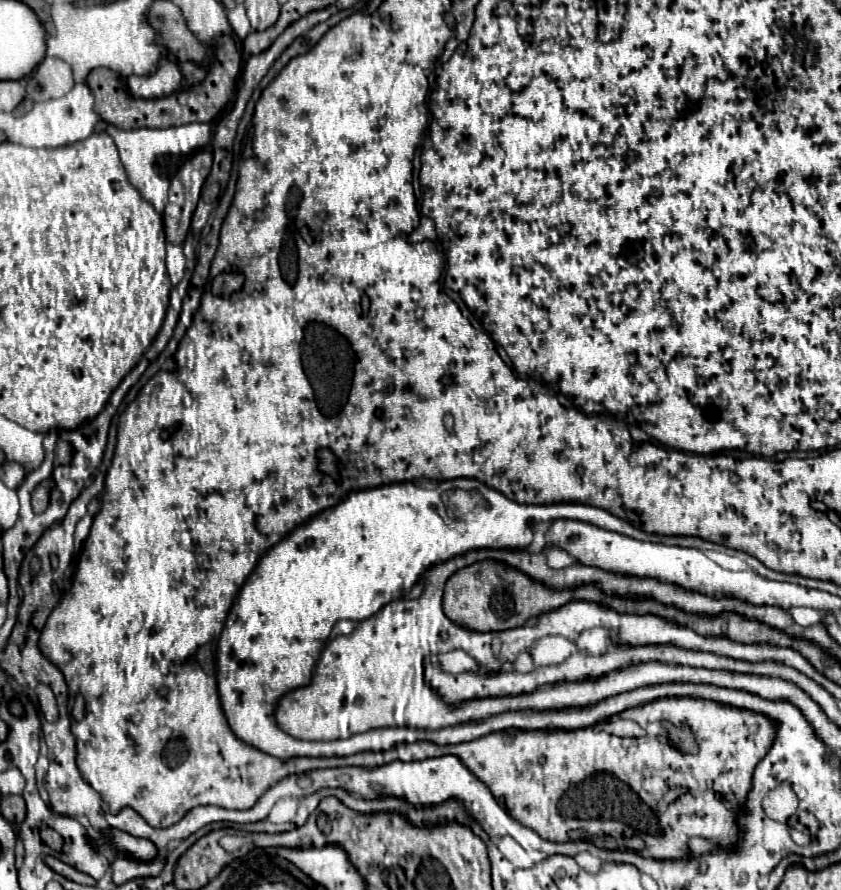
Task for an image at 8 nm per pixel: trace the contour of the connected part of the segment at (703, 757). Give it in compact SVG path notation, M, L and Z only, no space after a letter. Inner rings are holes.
M663 698L663 700L655 700L647 706L641 706L641 708L631 708L623 714L623 718L629 718L629 720L635 720L639 722L641 728L645 728L647 736L645 738L617 738L617 736L611 736L603 730L597 730L597 728L585 728L585 730L575 730L575 732L565 732L565 730L555 730L555 732L515 732L515 738L513 742L505 742L503 740L503 734L497 732L497 734L487 734L479 740L473 740L473 742L463 742L463 744L453 744L453 746L437 746L437 744L431 744L431 758L439 758L439 756L445 756L445 754L453 754L457 756L469 770L473 776L477 776L489 790L491 794L499 800L499 802L505 802L509 814L521 822L523 826L529 826L531 830L535 830L541 838L549 840L549 842L569 842L569 840L587 840L587 842L593 842L597 848L601 850L625 850L625 846L621 844L619 838L627 838L627 836L639 836L643 842L645 842L645 850L643 850L643 856L645 858L657 858L657 860L669 860L669 858L693 858L691 854L691 848L689 848L689 840L691 838L705 838L713 848L729 848L729 846L735 846L739 840L741 840L741 828L739 828L739 810L743 810L743 804L747 802L747 794L751 792L751 774L757 766L757 762L767 754L769 746L773 744L773 738L775 738L775 724L773 720L769 720L767 716L763 714L757 714L757 712L751 712L751 710L737 710L737 708L727 708L727 706L721 706L717 702L709 702L709 700L695 700L695 698ZM663 724L671 724L671 726L677 726L677 728L689 728L695 738L697 738L697 744L699 744L699 752L693 756L693 754L681 754L679 750L675 750L673 746L669 744L663 744L659 742L659 738L667 738L667 732L663 728ZM669 788L685 788L685 792L673 800L667 810L661 814L657 810L657 804L659 800L663 798L663 794L669 790Z

